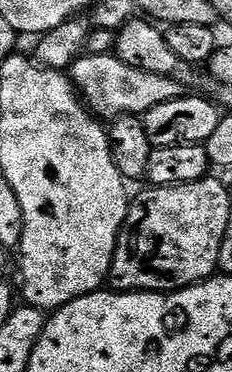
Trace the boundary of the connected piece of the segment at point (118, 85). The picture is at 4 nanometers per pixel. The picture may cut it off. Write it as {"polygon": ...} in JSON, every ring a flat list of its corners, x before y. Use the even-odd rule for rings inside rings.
{"polygon":[[113,53,81,55,73,63,71,78,86,108,102,121,119,119,122,115,141,117,145,112,155,109,155,105,175,101,183,95,183,85,178,79,159,77,159,73,147,73,142,67,132,67]]}

